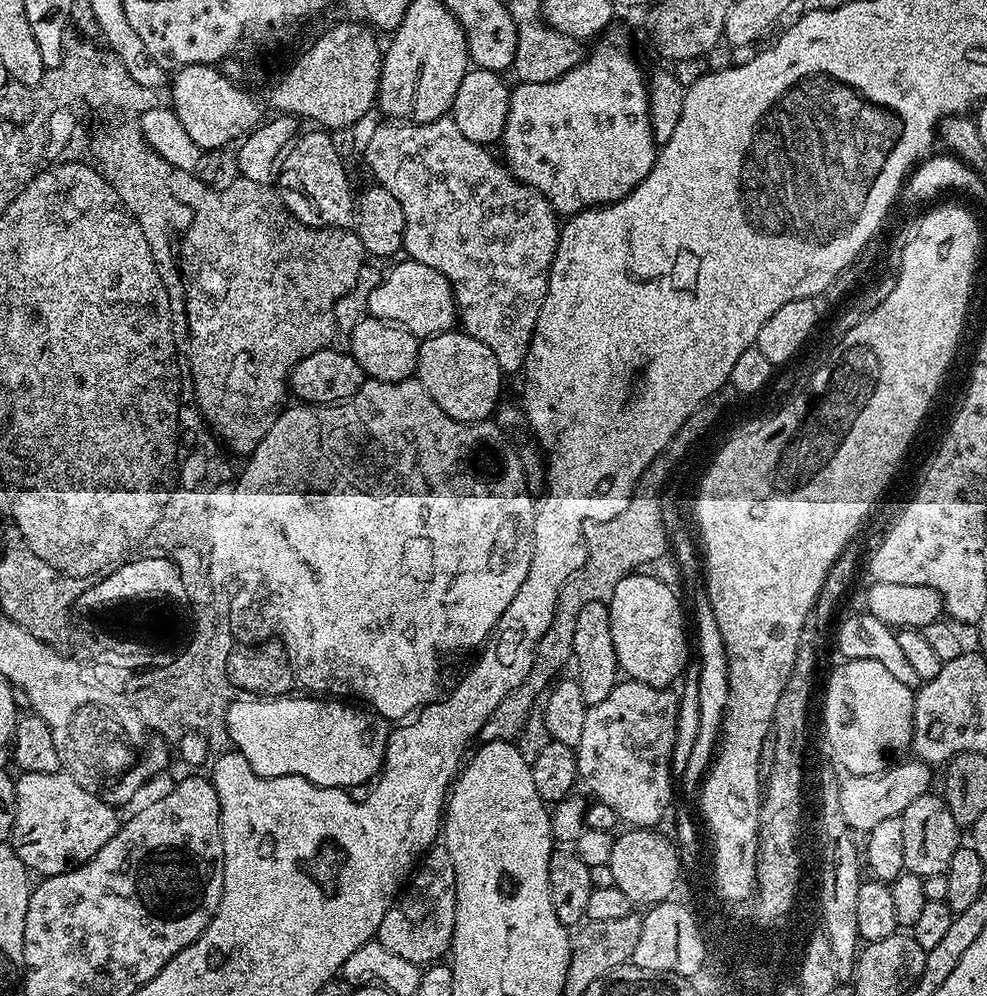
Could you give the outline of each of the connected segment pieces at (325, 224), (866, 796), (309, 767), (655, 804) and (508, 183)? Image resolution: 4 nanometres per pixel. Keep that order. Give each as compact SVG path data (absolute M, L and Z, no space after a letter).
M324 130L297 135L285 151L279 165L274 187L281 202L298 222L311 228L352 228L356 218L357 197L344 169L344 160Z
M909 758L905 764L893 763L878 774L848 774L840 780L840 805L842 815L853 833L867 834L878 822L891 816L901 816L914 802L914 798L929 795L933 769L922 760Z
M284 700L284 704L233 704L228 705L228 713L223 723L226 725L226 736L232 739L231 747L241 752L250 762L250 766L259 776L301 776L318 786L353 790L359 784L375 781L380 772L376 764L380 764L380 752L384 752L384 724L380 720L372 720L372 716L360 716L360 712L348 712L348 708L336 708L336 704L308 704L308 700Z
M621 679L614 686L614 690L610 690L610 694L606 694L606 698L602 698L602 702L591 705L586 714L586 723L582 726L582 738L576 744L576 761L578 762L578 780L581 785L585 784L590 791L593 792L595 799L599 803L611 806L614 814L618 814L618 818L625 825L634 828L650 828L655 829L656 824L664 816L664 811L668 808L668 803L672 800L672 781L674 775L672 772L672 752L675 750L676 736L676 719L678 718L679 706L677 704L677 693L668 688L655 688L646 682L638 682L637 680Z
M451 115L438 117L436 120L436 184L432 184L432 208L428 208L428 204L424 204L424 212L428 212L428 216L406 216L404 229L412 232L412 228L432 228L432 268L441 272L450 282L452 293L456 299L458 320L463 331L467 332L469 336L478 338L478 342L482 342L482 346L490 349L490 354L494 354L494 358L498 358L501 373L519 373L524 367L528 344L532 341L538 314L542 310L542 302L548 293L548 276L552 272L556 243L560 241L561 225L558 223L558 213L550 206L548 199L535 192L530 186L515 180L507 167L499 159L496 161L488 152L491 151L485 145L470 142L470 138L466 138L466 134L462 134L462 130L458 130Z

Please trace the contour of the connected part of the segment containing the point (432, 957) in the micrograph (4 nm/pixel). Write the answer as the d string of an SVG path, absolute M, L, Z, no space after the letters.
M433 846L421 856L400 895L393 899L390 910L386 910L386 918L382 918L382 926L378 926L375 939L386 946L386 950L398 954L398 958L427 966L443 961L449 955L455 921L454 858L450 858L447 848Z

